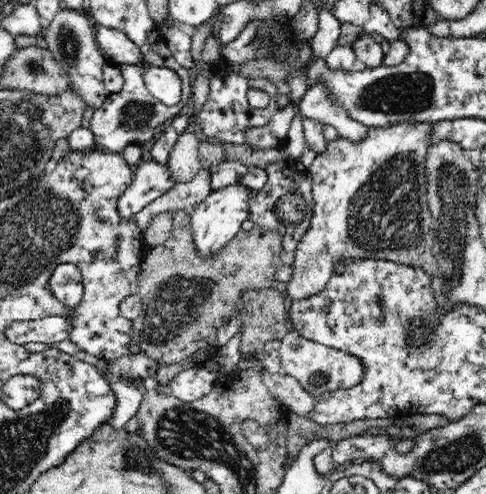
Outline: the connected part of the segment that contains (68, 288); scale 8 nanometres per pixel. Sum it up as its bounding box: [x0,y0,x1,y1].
[49,265,84,310]

